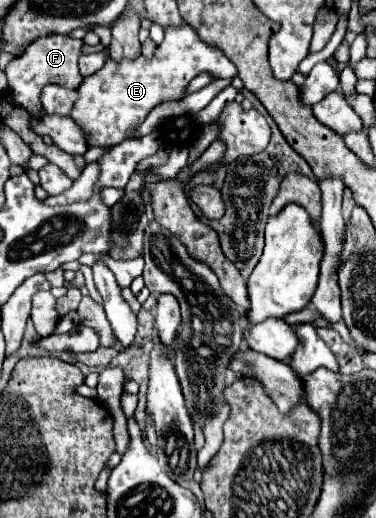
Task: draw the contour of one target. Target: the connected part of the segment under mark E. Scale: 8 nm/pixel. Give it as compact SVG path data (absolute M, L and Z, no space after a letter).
M185 25L185 27L181 27L181 29L177 29L177 27L167 27L165 39L163 39L163 43L157 47L157 51L155 51L155 55L153 55L151 61L149 61L149 59L143 59L143 57L139 57L139 59L129 59L129 61L119 61L119 63L107 59L105 65L103 65L103 69L99 69L97 73L85 77L83 83L81 83L81 87L79 87L79 99L77 99L77 103L73 105L71 117L81 125L81 129L83 129L85 133L89 133L89 141L87 141L89 145L103 145L103 147L117 145L117 143L121 143L123 139L129 139L129 137L133 135L133 127L139 125L139 123L143 123L143 119L149 115L149 111L151 111L155 105L159 105L161 101L179 101L179 99L183 97L185 85L187 85L195 75L199 75L199 73L203 73L203 71L209 71L209 73L213 73L215 77L225 77L225 79L237 75L237 67L235 67L219 49L215 49L215 47L203 43L203 41L199 39L199 35L197 35L189 25Z

